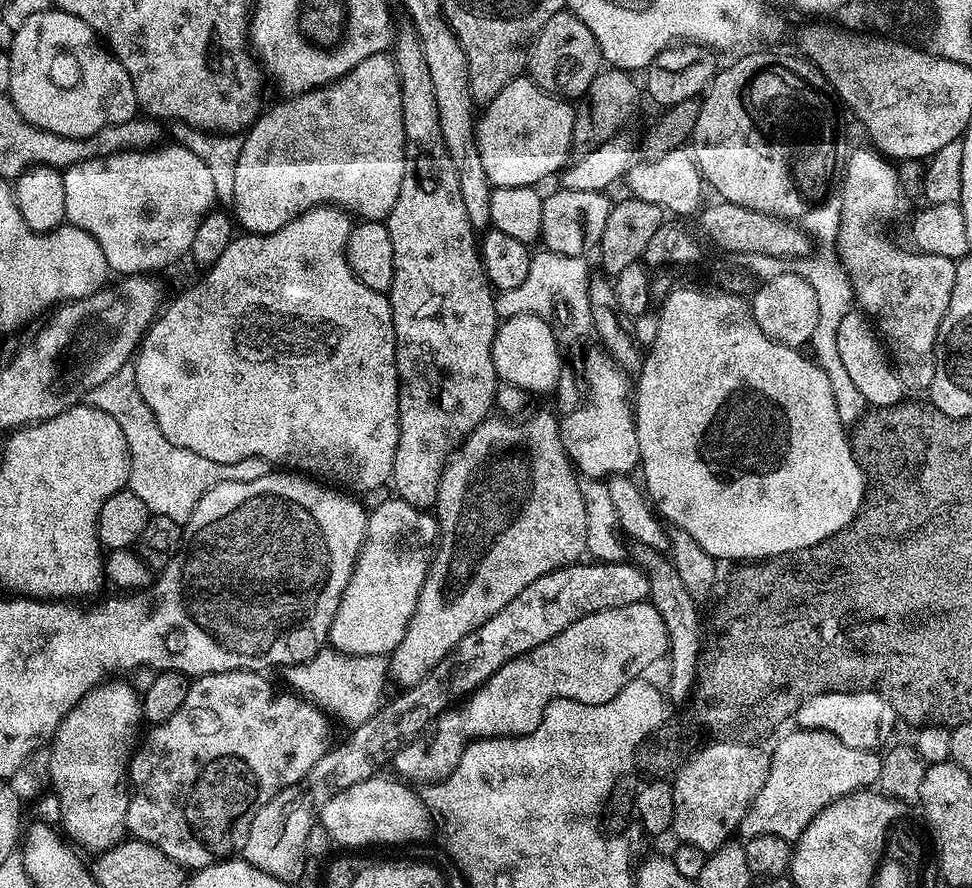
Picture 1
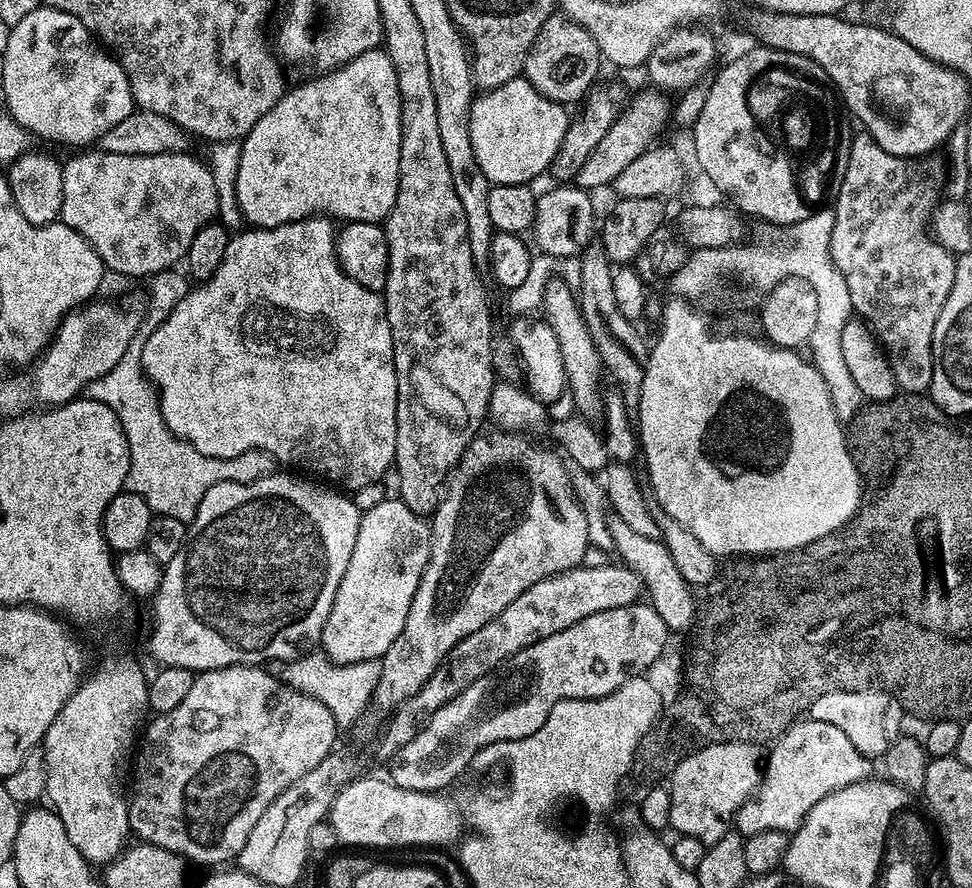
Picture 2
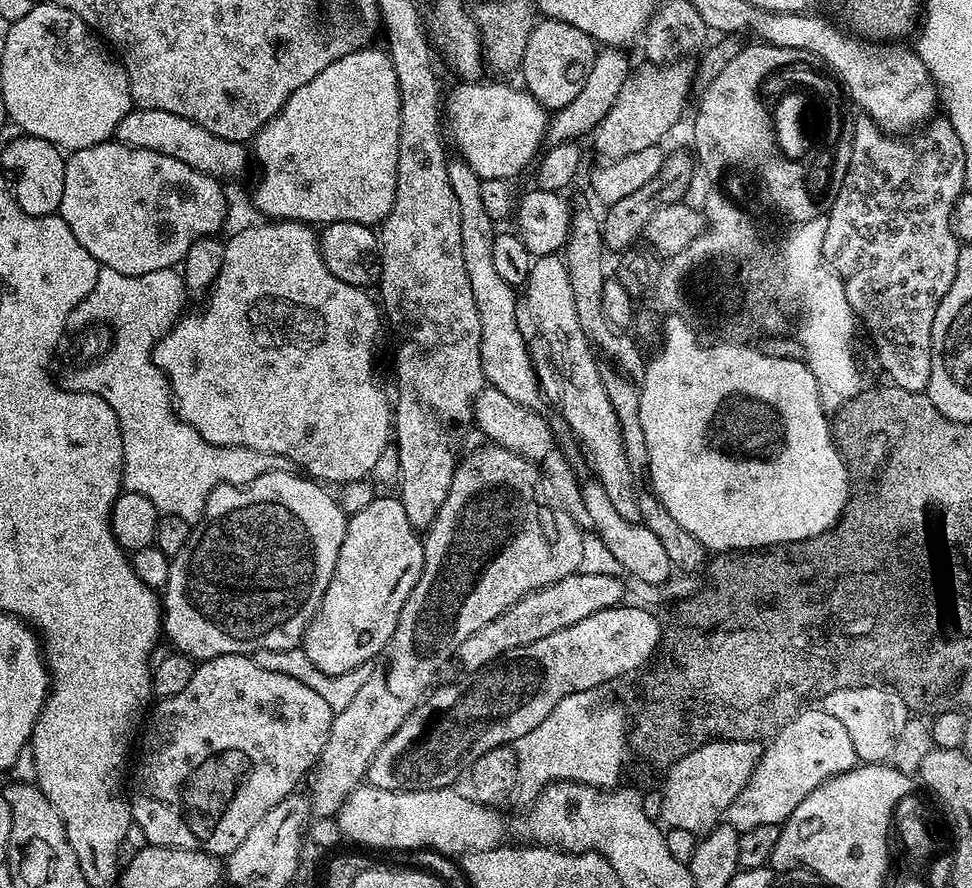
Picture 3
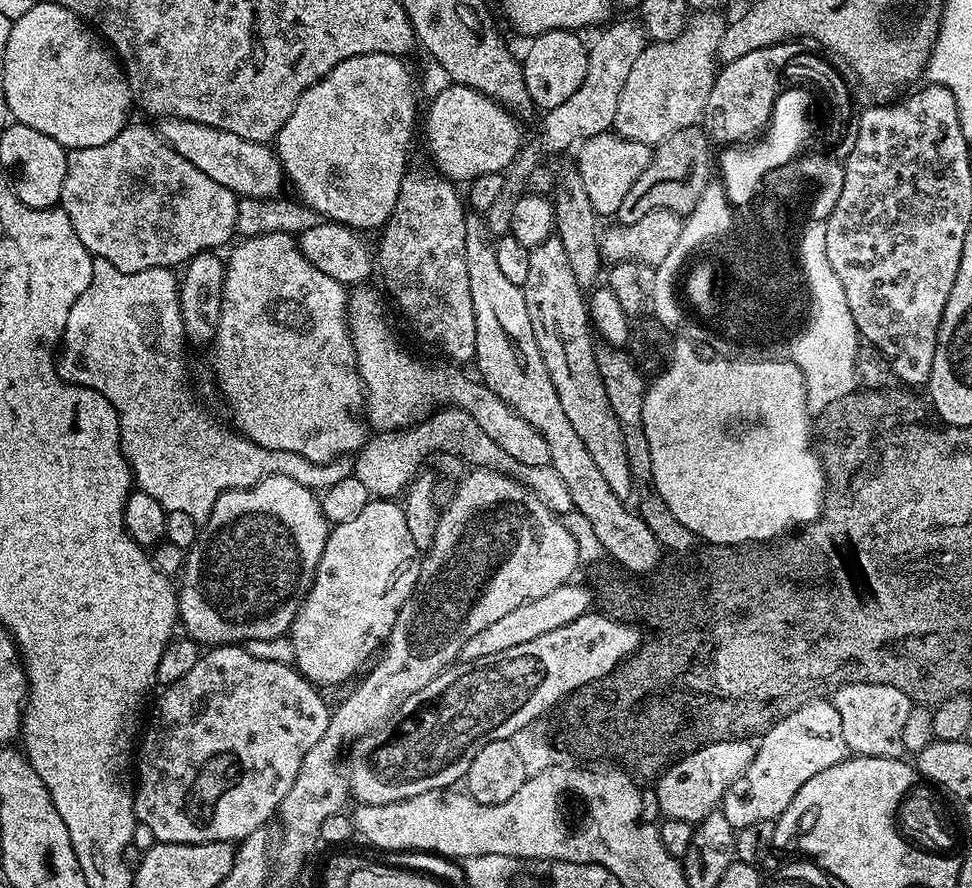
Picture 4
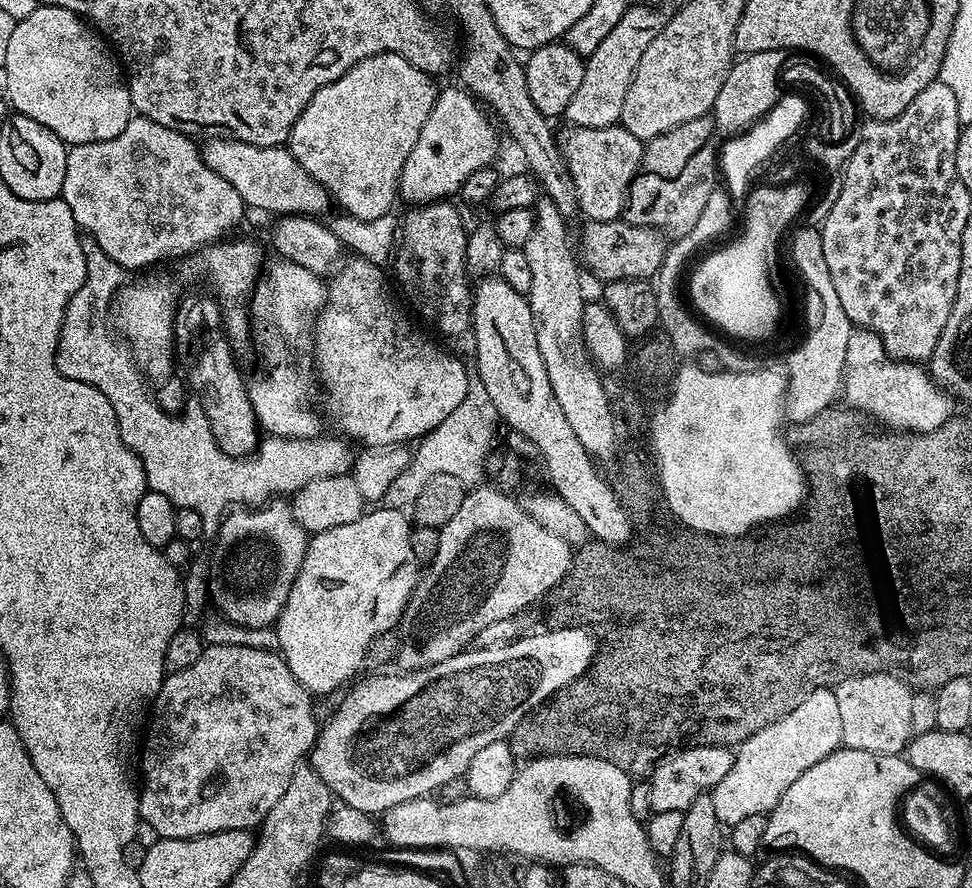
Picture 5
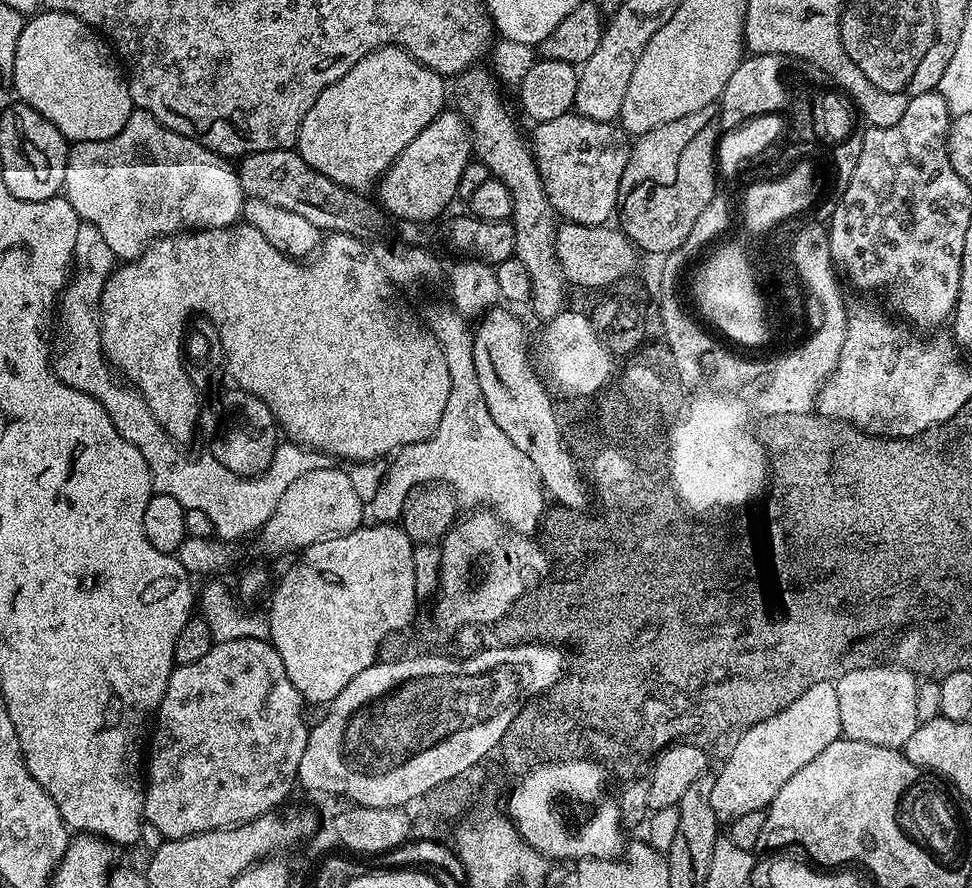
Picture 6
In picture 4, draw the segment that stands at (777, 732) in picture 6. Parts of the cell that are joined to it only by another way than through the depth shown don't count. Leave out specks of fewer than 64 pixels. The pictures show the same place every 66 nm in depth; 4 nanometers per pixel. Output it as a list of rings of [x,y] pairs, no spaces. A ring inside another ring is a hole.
[[[813,698],[803,704],[798,710],[794,710],[794,714],[790,714],[786,718],[782,718],[763,736],[759,737],[758,743],[755,745],[753,760],[749,764],[749,768],[744,772],[743,779],[734,782],[730,786],[722,801],[722,810],[726,814],[726,822],[730,822],[730,826],[734,829],[742,826],[751,826],[753,822],[766,822],[767,820],[776,820],[786,810],[786,806],[790,806],[790,802],[794,798],[794,794],[798,794],[798,790],[802,790],[802,786],[806,782],[810,782],[810,778],[814,778],[814,774],[818,774],[822,770],[826,770],[830,766],[834,766],[838,762],[842,762],[849,755],[848,747],[846,746],[846,738],[842,735],[842,718],[838,718],[838,710],[832,705],[831,699]]]

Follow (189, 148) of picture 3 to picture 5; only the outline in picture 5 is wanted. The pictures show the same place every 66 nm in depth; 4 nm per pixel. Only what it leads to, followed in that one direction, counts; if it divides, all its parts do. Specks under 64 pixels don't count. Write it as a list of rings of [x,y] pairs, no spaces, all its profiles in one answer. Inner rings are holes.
[[[209,137],[205,145],[201,145],[201,156],[208,166],[215,173],[222,175],[226,182],[238,191],[238,196],[242,198],[245,207],[262,209],[272,216],[303,215],[317,217],[322,216],[328,206],[332,204],[331,196],[320,183],[306,174],[301,164],[294,158],[292,152],[287,147],[256,147],[250,143],[238,142],[228,137]]]

